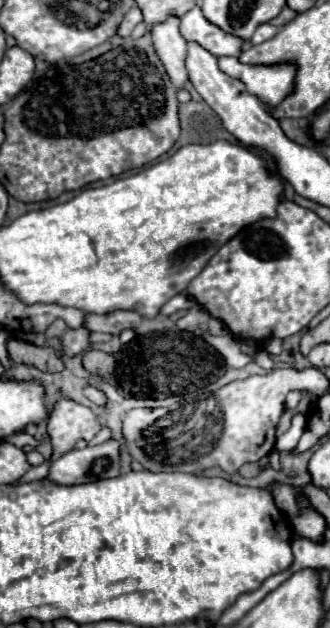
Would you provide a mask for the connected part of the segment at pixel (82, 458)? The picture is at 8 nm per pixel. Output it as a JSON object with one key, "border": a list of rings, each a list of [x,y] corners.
{"border":[[[106,440],[100,446],[86,446],[82,450],[70,450],[58,460],[50,462],[48,476],[44,480],[62,486],[86,484],[102,478],[114,478],[120,474],[120,442]]]}

